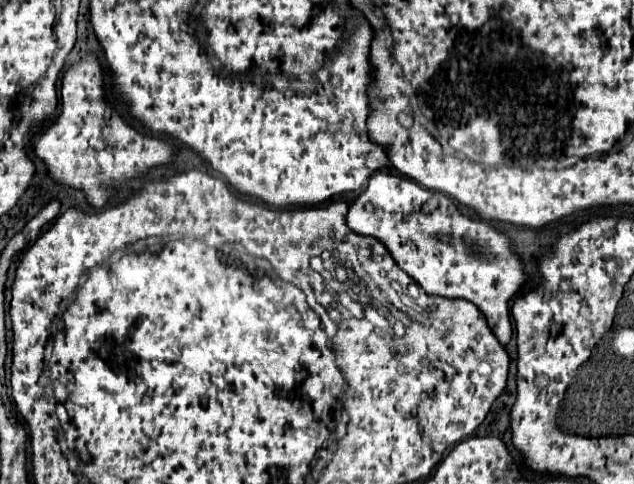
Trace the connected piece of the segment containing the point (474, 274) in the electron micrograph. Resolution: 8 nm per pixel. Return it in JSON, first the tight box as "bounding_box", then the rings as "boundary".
{"bounding_box":[346,171,530,345],"boundary":[[[384,171],[374,173],[366,191],[348,207],[346,225],[358,235],[376,237],[398,267],[416,279],[428,295],[474,303],[500,345],[510,343],[510,301],[530,283],[530,277],[508,235],[480,219],[474,221],[462,215],[460,207],[446,195],[426,191],[410,179]]]}

